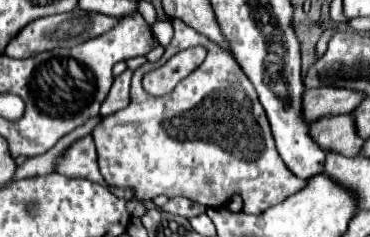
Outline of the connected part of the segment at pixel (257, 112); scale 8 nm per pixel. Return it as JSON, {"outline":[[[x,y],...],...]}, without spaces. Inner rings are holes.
{"outline":[[[173,19],[173,29],[175,35],[171,43],[165,47],[163,57],[157,63],[145,63],[133,71],[129,107],[117,111],[115,115],[103,117],[101,123],[95,127],[93,141],[97,145],[99,169],[107,185],[133,189],[135,199],[139,201],[149,201],[151,197],[157,195],[167,195],[167,197],[183,195],[205,207],[221,207],[229,203],[233,195],[241,195],[245,213],[263,213],[265,209],[283,203],[287,197],[301,191],[307,185],[307,181],[295,177],[283,165],[275,149],[265,109],[261,107],[251,81],[247,79],[239,63],[233,59],[233,55],[229,55],[217,43],[211,45],[209,37],[199,35],[181,19]],[[193,45],[203,45],[207,49],[205,61],[191,75],[187,75],[187,79],[181,81],[169,97],[151,97],[149,93],[145,93],[145,89],[141,87],[143,75],[161,67],[167,59]]]}

